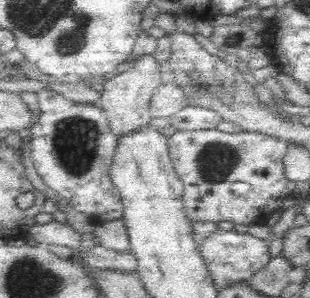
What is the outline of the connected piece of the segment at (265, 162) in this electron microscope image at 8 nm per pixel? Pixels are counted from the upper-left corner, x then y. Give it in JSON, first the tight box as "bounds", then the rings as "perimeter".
{"bounds":[167,128,290,225],"perimeter":[[[215,128],[202,131],[181,131],[167,140],[169,158],[178,178],[182,181],[182,202],[191,221],[230,221],[235,224],[253,225],[265,220],[273,211],[281,208],[283,199],[290,191],[283,159],[288,149],[284,140],[265,136],[256,132],[222,133]]]}

